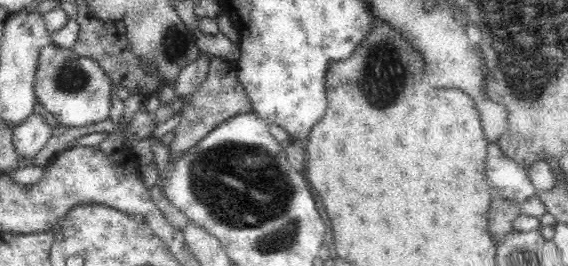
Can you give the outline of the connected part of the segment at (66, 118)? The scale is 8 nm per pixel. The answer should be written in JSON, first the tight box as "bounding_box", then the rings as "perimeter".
{"bounding_box":[35,41,117,127],"perimeter":[[[51,41],[40,48],[35,71],[36,99],[61,126],[82,127],[110,119],[113,88],[117,89],[95,59],[75,55],[72,49]]]}

